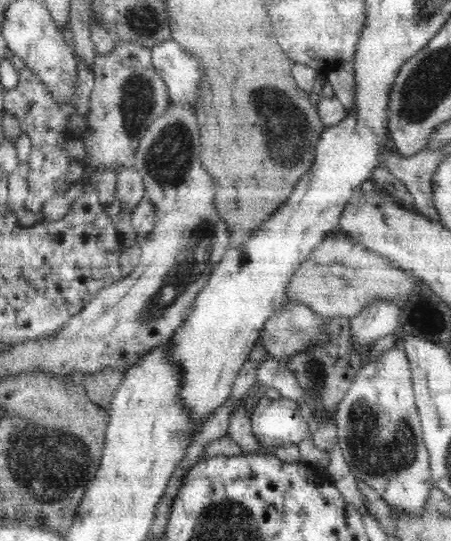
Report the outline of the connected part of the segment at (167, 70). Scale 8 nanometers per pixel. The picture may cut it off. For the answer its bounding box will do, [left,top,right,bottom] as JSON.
[151,38,203,110]

